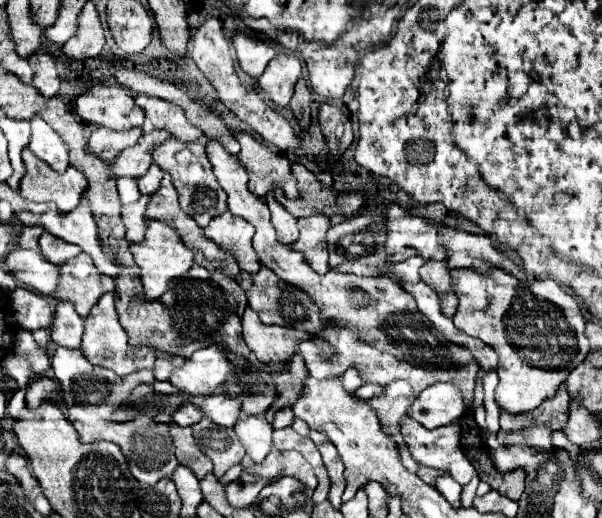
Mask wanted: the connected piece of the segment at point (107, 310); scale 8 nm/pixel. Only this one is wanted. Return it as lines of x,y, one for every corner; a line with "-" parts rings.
106,293
100,297
100,301
92,307
90,315
84,319
84,335
80,349
92,361
92,365
100,365
106,369
112,369
116,375
128,375
132,371
140,369
152,369
156,361
156,351
148,347
130,347
128,335
124,333
122,325
118,323
118,313
114,309
114,293

